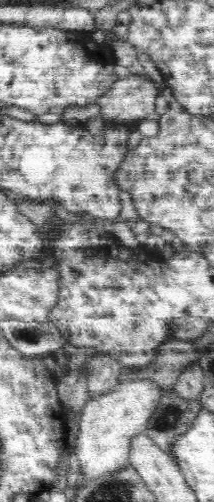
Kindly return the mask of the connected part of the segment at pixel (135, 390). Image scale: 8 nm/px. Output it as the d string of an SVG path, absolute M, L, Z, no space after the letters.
M149 380L118 383L113 389L87 402L80 415L79 432L73 451L77 455L81 475L80 486L91 479L110 475L128 464L132 439L146 433L147 422L164 396L162 389Z

